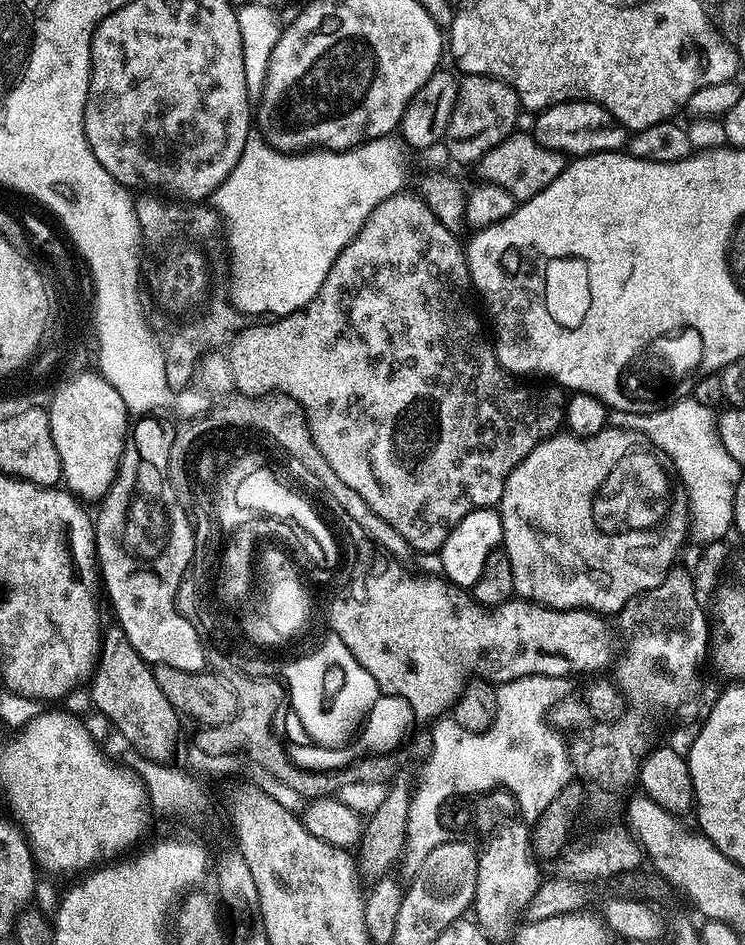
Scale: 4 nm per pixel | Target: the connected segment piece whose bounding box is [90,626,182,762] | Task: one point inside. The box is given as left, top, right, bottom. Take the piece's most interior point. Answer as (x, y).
(123, 689)

